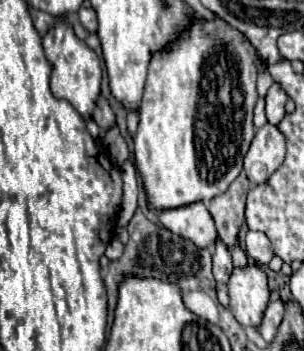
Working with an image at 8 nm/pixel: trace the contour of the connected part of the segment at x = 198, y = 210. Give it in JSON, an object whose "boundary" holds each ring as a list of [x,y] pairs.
{"boundary":[[[203,202],[187,204],[185,208],[157,210],[157,218],[165,228],[191,240],[199,248],[211,246],[217,238],[213,218],[211,218],[211,214]]]}

